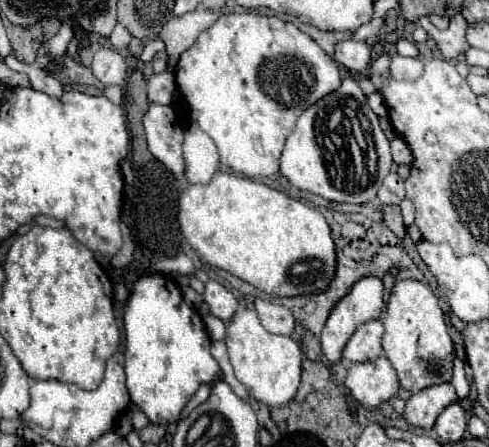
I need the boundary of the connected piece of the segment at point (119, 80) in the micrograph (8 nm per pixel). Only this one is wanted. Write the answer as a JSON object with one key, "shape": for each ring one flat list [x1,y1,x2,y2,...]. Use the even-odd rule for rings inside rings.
{"shape":[[100,48,96,54,94,54,94,60,92,60,92,72,94,76,102,82,102,84,118,84,118,86,124,86,126,82,126,62,124,58,112,50,112,48]]}

